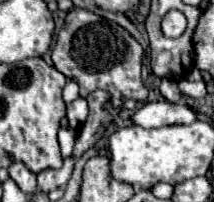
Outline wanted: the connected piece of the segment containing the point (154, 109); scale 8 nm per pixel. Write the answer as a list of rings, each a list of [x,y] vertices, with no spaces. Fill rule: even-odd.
[[[167,100],[143,104],[141,110],[135,112],[133,122],[143,128],[159,128],[167,124],[193,124],[197,120],[197,108],[187,104],[173,104]]]

